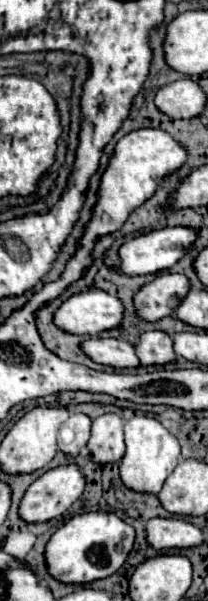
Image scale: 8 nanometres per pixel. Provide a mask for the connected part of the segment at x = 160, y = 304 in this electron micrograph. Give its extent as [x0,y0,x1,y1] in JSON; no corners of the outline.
[135,273,189,321]

